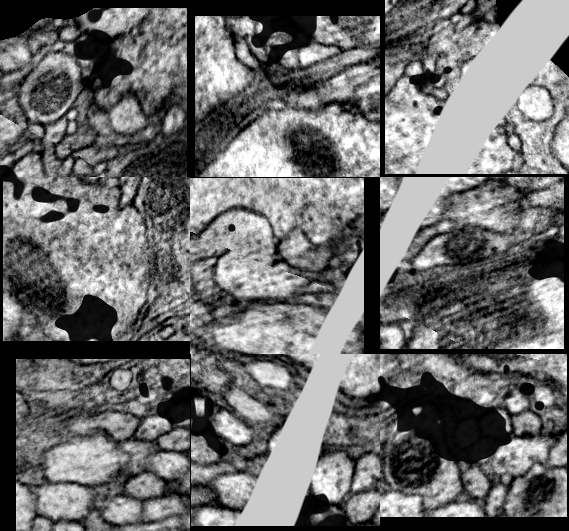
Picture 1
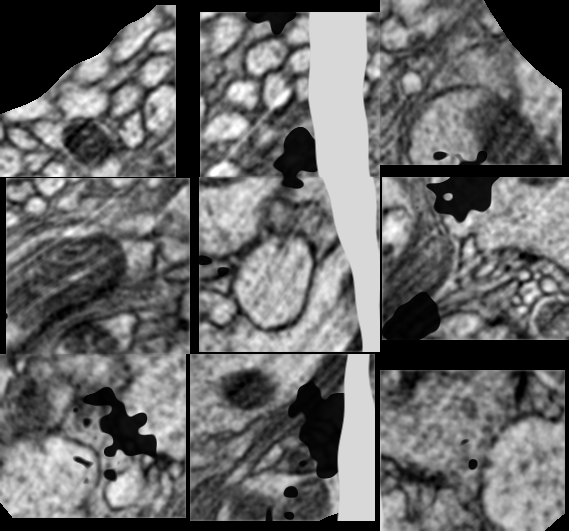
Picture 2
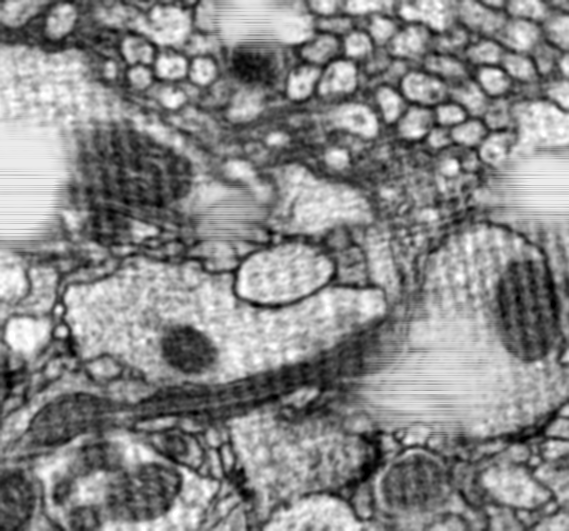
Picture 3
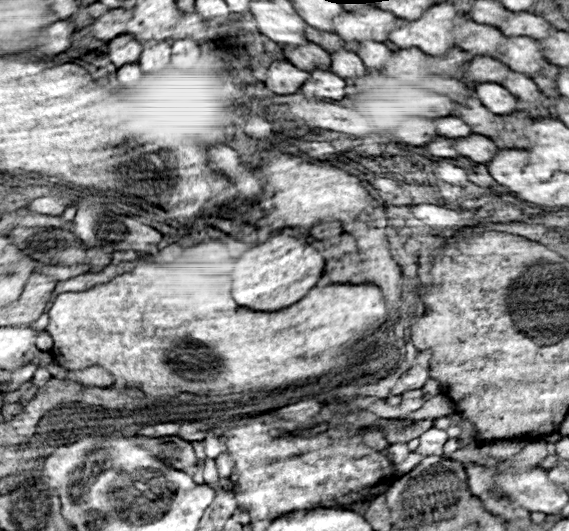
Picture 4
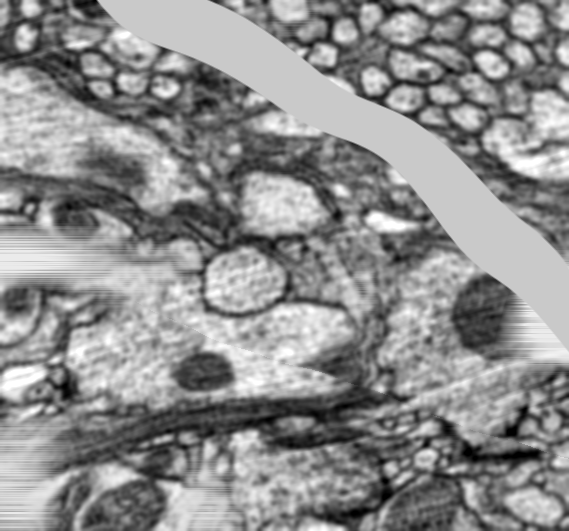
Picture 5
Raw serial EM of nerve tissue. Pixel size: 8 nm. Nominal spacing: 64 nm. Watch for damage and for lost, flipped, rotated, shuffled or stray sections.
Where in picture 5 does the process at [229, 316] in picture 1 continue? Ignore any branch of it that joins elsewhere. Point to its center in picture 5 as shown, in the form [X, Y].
[295, 250]

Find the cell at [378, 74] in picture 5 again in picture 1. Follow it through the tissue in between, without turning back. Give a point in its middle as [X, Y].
[234, 430]

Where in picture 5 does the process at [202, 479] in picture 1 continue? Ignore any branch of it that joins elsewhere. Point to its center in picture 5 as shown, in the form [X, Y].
[449, 56]

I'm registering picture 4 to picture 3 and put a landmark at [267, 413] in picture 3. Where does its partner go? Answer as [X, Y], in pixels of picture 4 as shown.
[269, 425]

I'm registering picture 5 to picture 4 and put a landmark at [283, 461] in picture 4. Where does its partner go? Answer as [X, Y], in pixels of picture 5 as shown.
[277, 466]

